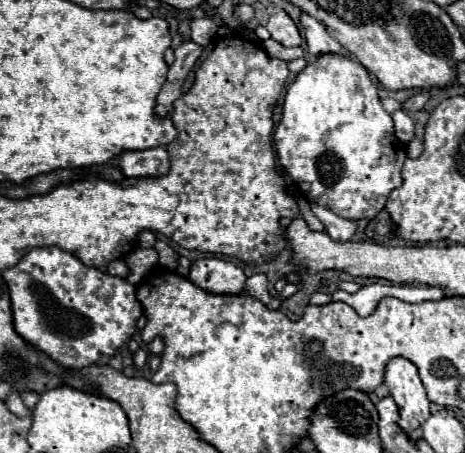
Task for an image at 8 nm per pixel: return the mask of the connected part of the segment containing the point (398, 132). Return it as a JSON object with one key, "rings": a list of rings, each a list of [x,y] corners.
{"rings":[[[397,110],[393,114],[393,122],[395,122],[395,136],[405,144],[411,142],[413,140],[413,120],[407,116],[407,112]]]}

